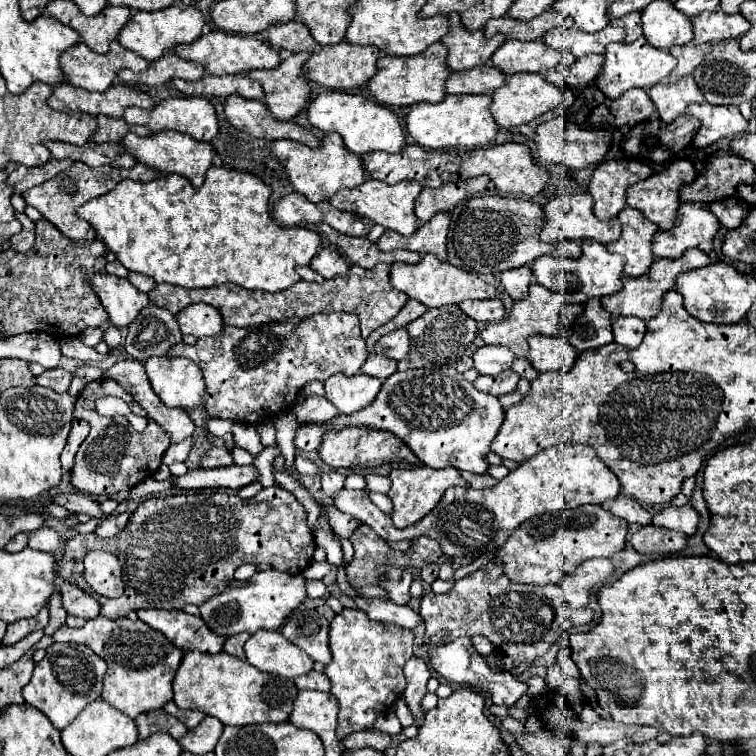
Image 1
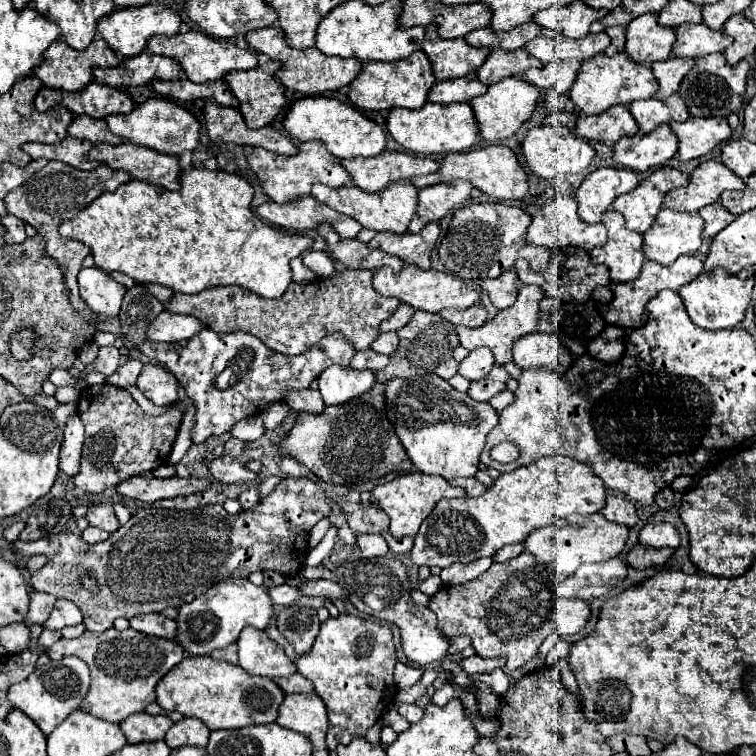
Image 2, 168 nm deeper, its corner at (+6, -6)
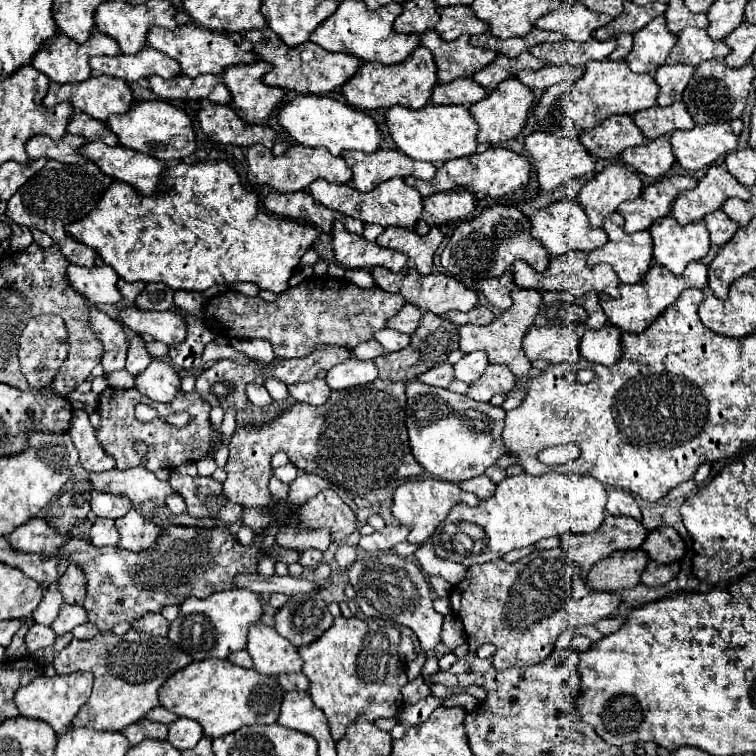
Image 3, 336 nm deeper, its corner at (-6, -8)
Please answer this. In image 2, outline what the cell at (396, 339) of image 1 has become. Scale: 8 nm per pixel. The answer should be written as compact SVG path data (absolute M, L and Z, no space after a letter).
M386 332L386 334L380 334L374 342L372 342L372 350L380 352L380 354L394 354L398 348L398 334L396 332Z

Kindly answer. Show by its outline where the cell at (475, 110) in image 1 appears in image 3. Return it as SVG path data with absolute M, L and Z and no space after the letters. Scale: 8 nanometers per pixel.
M426 104L420 110L410 110L406 106L392 106L386 112L386 126L396 146L414 160L426 160L432 164L442 164L446 160L464 158L474 154L478 148L478 122L466 106L434 106Z

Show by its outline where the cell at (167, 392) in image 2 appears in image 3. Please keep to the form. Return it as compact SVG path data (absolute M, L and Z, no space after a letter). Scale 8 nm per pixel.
M152 360L150 366L136 378L134 388L154 402L172 402L180 392L180 376L170 364Z

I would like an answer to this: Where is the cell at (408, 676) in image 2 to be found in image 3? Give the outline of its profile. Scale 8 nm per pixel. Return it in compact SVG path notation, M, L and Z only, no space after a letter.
M420 654L416 660L412 660L412 662L408 664L408 668L406 668L406 676L408 676L408 680L416 680L416 676L420 676L424 662L426 662L426 656Z

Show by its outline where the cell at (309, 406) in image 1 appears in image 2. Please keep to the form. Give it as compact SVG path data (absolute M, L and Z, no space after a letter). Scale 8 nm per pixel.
M304 388L304 390L292 390L284 396L284 402L296 410L296 412L312 412L320 414L324 410L324 400L320 398L320 392L314 388Z

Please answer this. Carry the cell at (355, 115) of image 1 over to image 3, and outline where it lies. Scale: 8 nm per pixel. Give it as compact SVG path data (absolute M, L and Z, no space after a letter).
M298 96L278 112L278 120L298 144L312 148L326 146L334 156L342 156L344 150L360 150L370 154L380 150L380 144L384 140L372 116L328 96Z

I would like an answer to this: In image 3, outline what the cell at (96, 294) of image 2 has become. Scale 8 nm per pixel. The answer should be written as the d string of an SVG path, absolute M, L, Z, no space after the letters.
M68 266L68 282L72 284L74 290L80 290L82 296L86 296L88 300L92 300L94 304L118 304L124 300L124 296L120 294L116 282L118 282L118 274L114 268L110 266L92 266L88 268L80 268L80 266Z

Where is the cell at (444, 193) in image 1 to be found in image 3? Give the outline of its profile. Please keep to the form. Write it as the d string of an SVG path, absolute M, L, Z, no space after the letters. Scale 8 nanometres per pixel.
M448 190L424 198L424 210L414 230L424 236L432 226L452 220L466 220L474 212L474 194L466 190Z

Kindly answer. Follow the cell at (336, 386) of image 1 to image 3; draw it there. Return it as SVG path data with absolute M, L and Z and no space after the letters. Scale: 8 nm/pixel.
M356 358L336 364L336 368L328 370L326 384L332 390L348 390L354 386L370 384L378 378L378 368L374 362L360 362Z

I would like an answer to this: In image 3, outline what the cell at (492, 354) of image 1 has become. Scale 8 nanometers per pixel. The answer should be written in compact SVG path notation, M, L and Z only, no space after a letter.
M484 350L466 354L458 364L454 364L454 376L456 376L456 380L472 384L474 380L478 380L484 374L488 364L490 364L488 354Z

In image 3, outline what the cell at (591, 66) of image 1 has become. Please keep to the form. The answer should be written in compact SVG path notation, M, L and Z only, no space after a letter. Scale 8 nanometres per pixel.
M544 66L540 70L522 70L518 74L518 80L532 90L546 90L564 80L580 80L582 74L584 68L580 66Z

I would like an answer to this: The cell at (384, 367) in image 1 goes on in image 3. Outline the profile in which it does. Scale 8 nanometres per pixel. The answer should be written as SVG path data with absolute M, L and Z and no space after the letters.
M370 340L370 342L364 342L364 344L358 344L354 350L354 356L358 358L358 360L376 360L376 358L380 358L380 356L384 356L384 348L376 342L376 340Z

